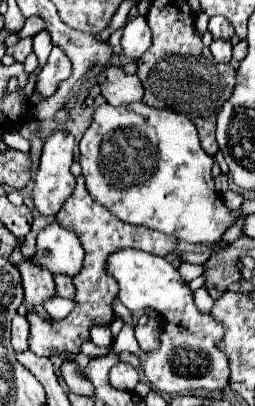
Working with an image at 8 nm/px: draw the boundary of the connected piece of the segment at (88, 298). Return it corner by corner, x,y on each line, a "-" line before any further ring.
77,176
77,188
71,194
71,200
67,200
67,204
63,206
63,212
59,212
57,222
75,230
83,248
85,248
85,262
81,272
73,278
73,286
75,286
75,296
73,302
77,304
69,316
61,318
61,320
47,320
43,316
39,316
37,312
27,312
27,320
31,326
31,334
29,334
29,350
37,356
63,356
63,358
71,358
71,354
79,354
81,352
81,344
85,340
91,340
89,332
93,326
107,326
113,322
113,300
119,294
119,284
117,280
105,270
107,266
107,258
123,248
135,248
135,250
143,250
143,252
151,252
155,256
167,256
171,252
177,250
179,240
175,236
165,236
159,234
151,228
139,228
139,226
131,226
131,224
123,224
119,218
111,216
111,212
107,212
101,204
95,204
95,200
91,200
91,194
85,188
85,180
83,176

